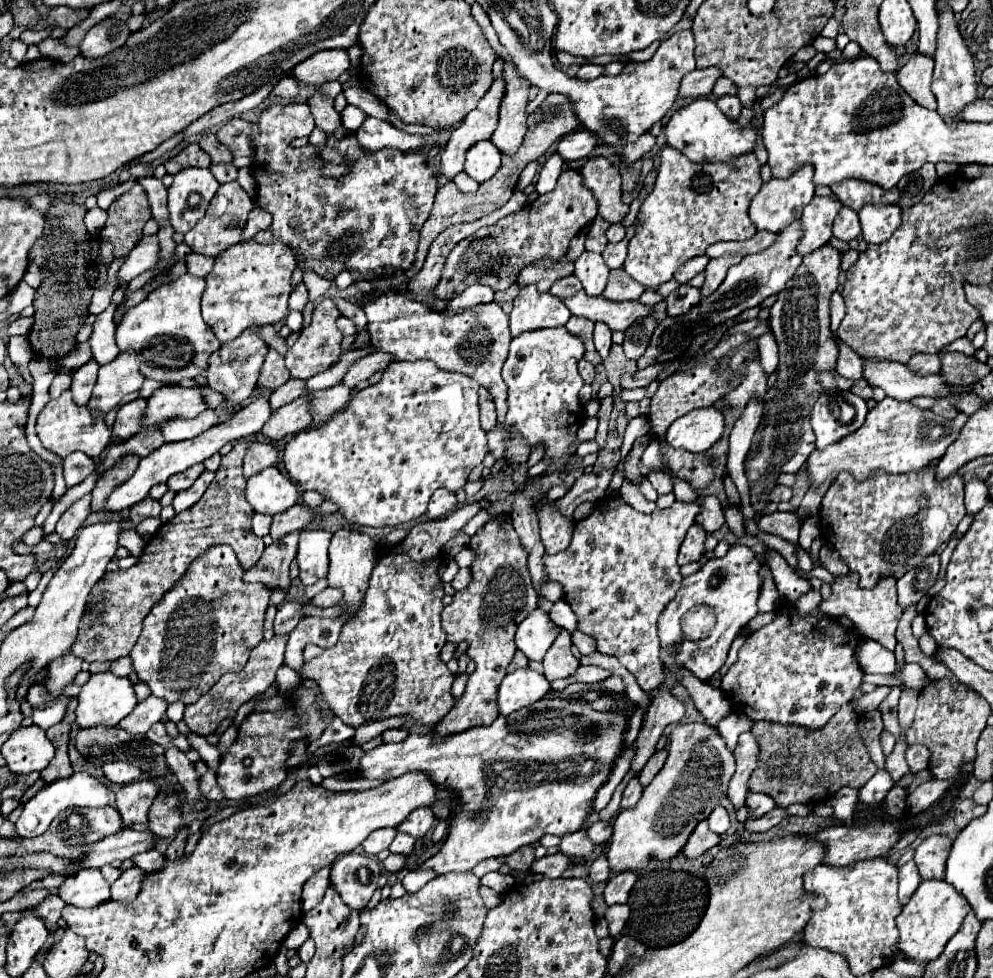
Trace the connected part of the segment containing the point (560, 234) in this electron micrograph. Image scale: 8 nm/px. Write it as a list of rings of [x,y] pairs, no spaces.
[[[564,170],[560,174],[558,184],[556,184],[556,188],[552,192],[548,192],[548,194],[540,196],[538,200],[530,202],[520,212],[502,218],[498,224],[488,226],[488,228],[480,228],[476,234],[472,234],[472,236],[464,238],[462,242],[458,242],[456,248],[446,258],[446,264],[442,268],[442,278],[440,278],[438,286],[434,288],[434,298],[436,300],[452,300],[454,296],[462,294],[472,284],[486,284],[492,290],[506,290],[506,288],[510,288],[516,282],[518,272],[524,266],[534,264],[534,262],[538,262],[542,258],[560,260],[568,252],[570,240],[578,232],[582,232],[596,218],[596,214],[598,214],[598,202],[594,200],[590,190],[582,186],[582,176],[576,170]]]

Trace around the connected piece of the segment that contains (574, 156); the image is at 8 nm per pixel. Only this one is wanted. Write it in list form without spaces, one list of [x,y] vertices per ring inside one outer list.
[[[580,130],[566,134],[556,148],[564,160],[578,160],[578,158],[586,158],[596,144],[598,144],[598,136],[594,136],[590,130]]]

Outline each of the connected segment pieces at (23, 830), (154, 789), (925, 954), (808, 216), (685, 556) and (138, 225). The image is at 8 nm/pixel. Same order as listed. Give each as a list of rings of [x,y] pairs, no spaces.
[[[74,772],[68,778],[56,780],[48,786],[44,786],[24,808],[22,808],[22,816],[16,822],[16,834],[20,838],[36,838],[40,834],[44,834],[50,826],[50,822],[58,816],[58,812],[66,810],[66,808],[102,808],[110,804],[110,790],[104,782],[100,782],[98,778],[94,778],[88,772]]]
[[[140,780],[122,786],[116,792],[116,810],[120,812],[122,824],[132,830],[148,828],[148,810],[158,796],[158,784],[152,780]]]
[[[924,880],[912,894],[910,902],[902,908],[902,914],[896,918],[896,926],[900,930],[898,950],[908,960],[918,962],[936,960],[942,954],[946,942],[954,936],[954,932],[958,932],[968,910],[970,904],[966,904],[966,898],[960,896],[946,880]]]
[[[814,196],[812,202],[804,208],[804,214],[800,218],[804,226],[804,236],[798,244],[798,252],[802,256],[822,248],[832,238],[832,222],[840,208],[842,202],[832,196]]]
[[[694,524],[688,534],[684,544],[680,546],[680,554],[678,554],[678,566],[690,564],[690,562],[698,562],[704,554],[704,540],[706,540],[706,532],[702,526]]]
[[[136,184],[108,208],[108,220],[100,230],[100,238],[114,246],[114,258],[124,258],[140,240],[142,228],[152,218],[146,192]]]

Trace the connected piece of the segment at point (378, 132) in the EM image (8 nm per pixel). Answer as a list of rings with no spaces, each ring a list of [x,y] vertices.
[[[366,118],[358,128],[356,136],[362,148],[368,152],[378,152],[382,148],[398,148],[402,152],[408,152],[408,150],[418,150],[424,142],[422,136],[406,134],[394,128],[390,122],[378,118]]]

